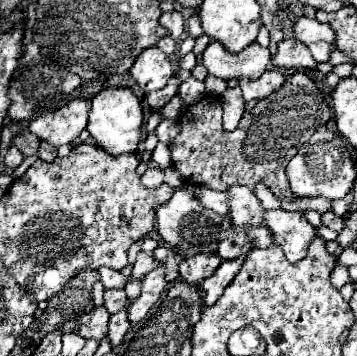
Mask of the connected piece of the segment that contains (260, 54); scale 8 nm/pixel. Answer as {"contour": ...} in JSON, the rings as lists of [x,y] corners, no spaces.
{"contour":[[[210,41],[202,53],[202,65],[210,75],[224,81],[230,79],[258,79],[270,63],[270,51],[258,43],[248,45],[240,53],[228,53],[218,41]]]}

